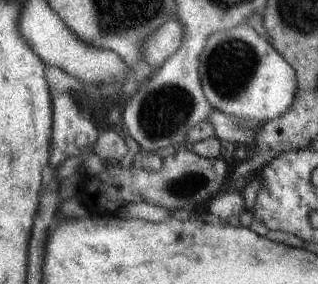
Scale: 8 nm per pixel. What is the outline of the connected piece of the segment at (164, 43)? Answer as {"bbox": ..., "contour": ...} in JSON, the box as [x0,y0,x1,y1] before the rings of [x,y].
{"bbox":[141,17,183,67],"contour":[[[176,17],[166,21],[160,29],[149,33],[141,45],[141,57],[152,67],[160,67],[180,46],[183,27]]]}

